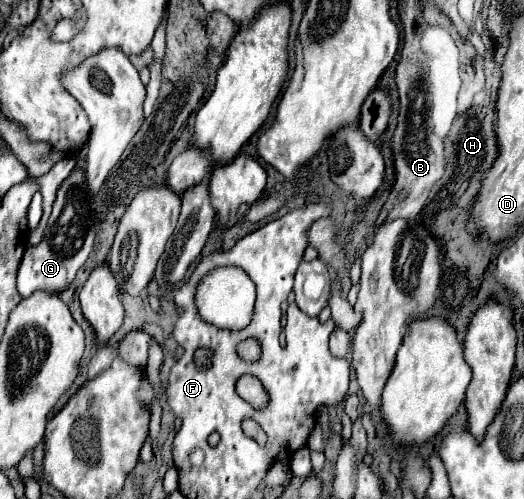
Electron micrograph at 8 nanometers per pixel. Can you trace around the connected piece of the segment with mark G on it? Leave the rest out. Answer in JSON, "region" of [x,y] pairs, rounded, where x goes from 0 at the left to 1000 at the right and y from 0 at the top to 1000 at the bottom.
{"region":[[[145,329],[137,349],[118,365],[111,381],[84,485],[76,485],[73,493],[57,493],[42,517],[34,541],[34,585],[50,597],[65,581],[99,581],[99,585],[122,581],[141,561],[141,549],[176,505],[179,469],[183,469],[179,449],[183,449],[179,401],[164,369],[160,341]]]}

